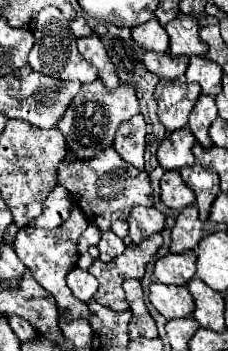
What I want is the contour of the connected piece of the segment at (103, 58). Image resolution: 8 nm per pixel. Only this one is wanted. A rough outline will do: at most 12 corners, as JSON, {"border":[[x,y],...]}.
{"border":[[98,35],[76,39],[82,57],[98,69],[108,89],[120,79]]}

